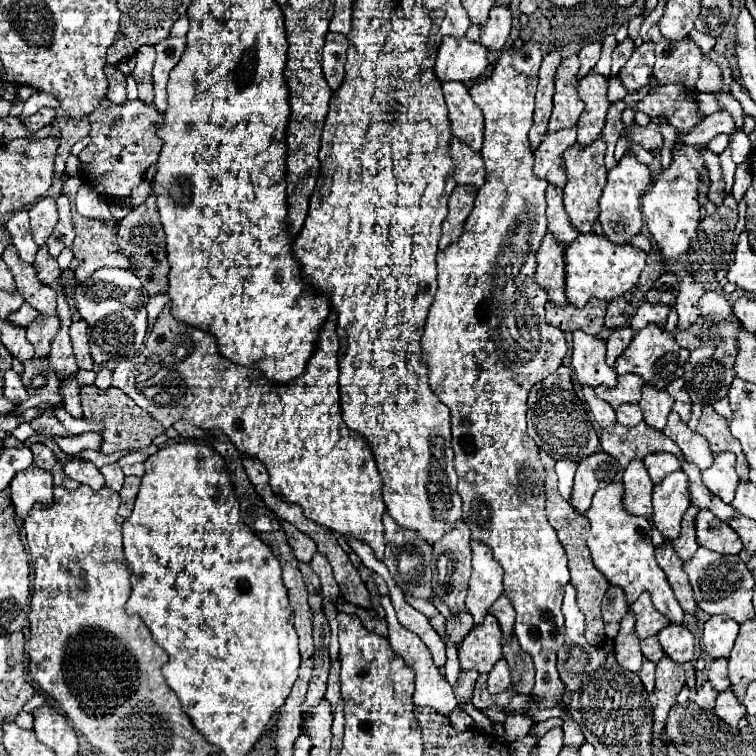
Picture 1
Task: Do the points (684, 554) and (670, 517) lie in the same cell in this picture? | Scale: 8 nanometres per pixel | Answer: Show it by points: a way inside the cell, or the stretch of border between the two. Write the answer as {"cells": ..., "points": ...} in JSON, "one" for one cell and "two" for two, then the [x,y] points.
{"cells":"two","points":[[671,542],[680,536],[681,520],[683,519],[684,513],[686,513],[688,507],[691,504]]}

